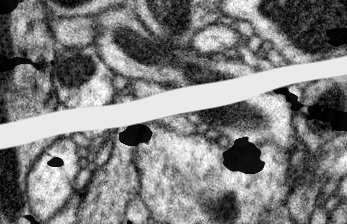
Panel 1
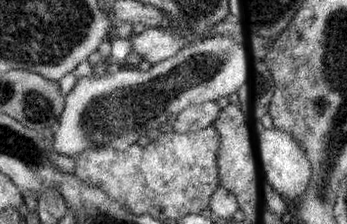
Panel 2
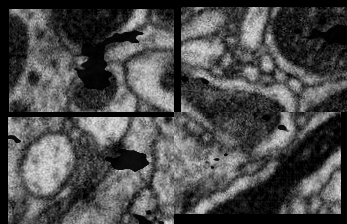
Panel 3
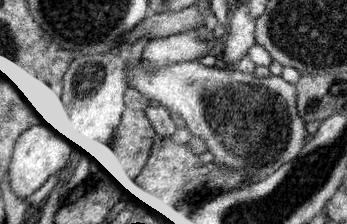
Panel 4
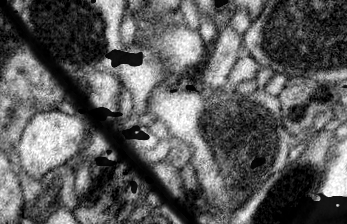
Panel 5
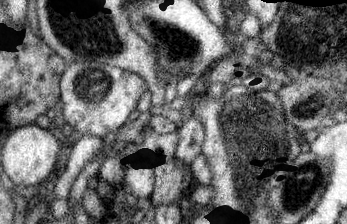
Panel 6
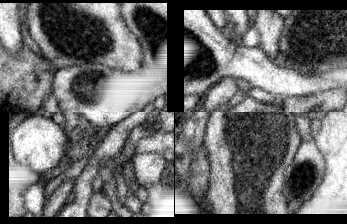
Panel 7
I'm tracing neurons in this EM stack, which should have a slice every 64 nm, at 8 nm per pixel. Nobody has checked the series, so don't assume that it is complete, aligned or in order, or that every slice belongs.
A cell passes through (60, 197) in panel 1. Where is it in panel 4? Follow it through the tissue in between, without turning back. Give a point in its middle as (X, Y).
(44, 149)

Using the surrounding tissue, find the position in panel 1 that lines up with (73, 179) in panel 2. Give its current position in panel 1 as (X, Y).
(282, 187)

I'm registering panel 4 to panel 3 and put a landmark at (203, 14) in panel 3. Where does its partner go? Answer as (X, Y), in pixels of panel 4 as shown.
(197, 8)

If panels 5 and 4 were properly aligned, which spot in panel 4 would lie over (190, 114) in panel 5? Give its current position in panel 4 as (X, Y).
(205, 101)

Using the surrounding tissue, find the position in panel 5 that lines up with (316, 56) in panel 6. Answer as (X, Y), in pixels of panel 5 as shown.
(308, 60)

